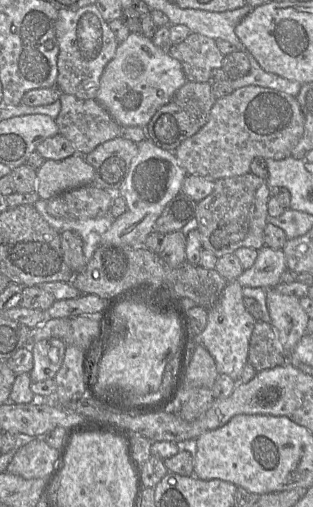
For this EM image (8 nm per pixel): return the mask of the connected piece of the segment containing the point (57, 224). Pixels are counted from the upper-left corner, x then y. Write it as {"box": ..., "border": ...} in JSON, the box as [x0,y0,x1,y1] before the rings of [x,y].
{"box":[34,198,115,260],"border":[[[40,198],[34,203],[34,207],[43,219],[58,233],[66,230],[77,232],[82,239],[83,254],[89,260],[100,245],[102,235],[108,231],[115,218],[109,215],[84,220],[56,218],[48,213],[46,203],[46,200]]]}

